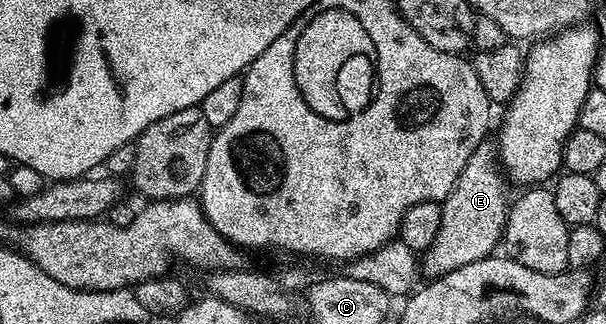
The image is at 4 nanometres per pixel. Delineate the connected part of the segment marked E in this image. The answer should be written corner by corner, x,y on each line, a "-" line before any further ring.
485,139
474,149
455,186
444,198
440,210
442,223
434,241
422,253
422,273
425,278
441,277
467,263
491,256
501,242
507,217
505,176
500,170
497,144

